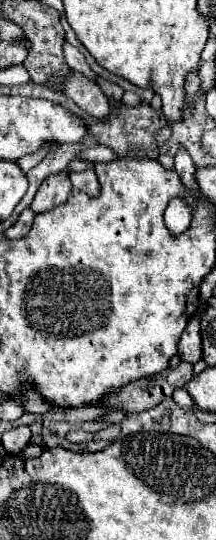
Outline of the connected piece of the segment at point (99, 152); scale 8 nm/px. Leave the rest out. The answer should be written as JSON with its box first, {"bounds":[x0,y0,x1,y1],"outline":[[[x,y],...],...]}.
{"bounds":[79,145,117,163],"outline":[[[95,145],[95,147],[87,149],[87,151],[83,151],[79,157],[83,157],[89,163],[105,163],[105,161],[117,159],[117,155],[109,147],[103,147],[103,145]]]}

